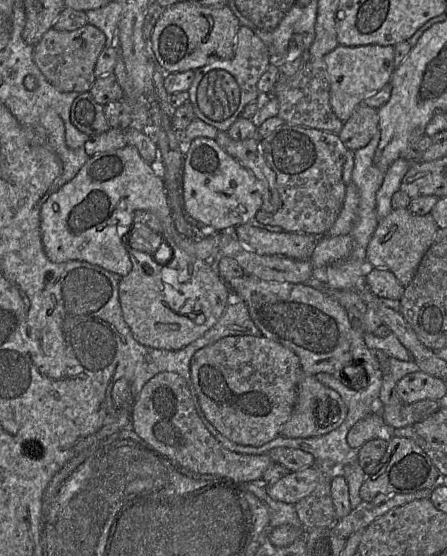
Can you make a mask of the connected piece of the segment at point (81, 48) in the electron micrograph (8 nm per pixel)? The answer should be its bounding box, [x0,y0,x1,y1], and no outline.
[34,24,107,92]

